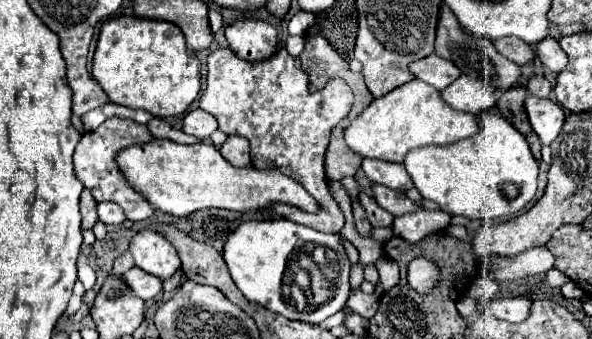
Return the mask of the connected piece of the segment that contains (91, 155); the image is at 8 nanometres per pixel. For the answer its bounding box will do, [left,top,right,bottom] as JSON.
[74,117,154,221]

